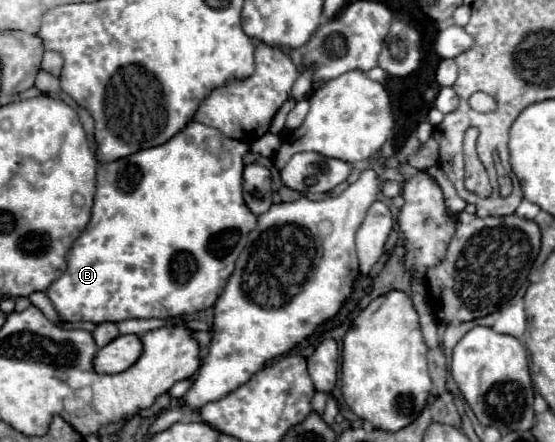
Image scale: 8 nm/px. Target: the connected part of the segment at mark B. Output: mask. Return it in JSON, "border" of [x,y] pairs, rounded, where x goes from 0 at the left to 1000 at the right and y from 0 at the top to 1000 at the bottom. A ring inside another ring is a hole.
{"border":[[[341,276],[326,299],[319,299],[319,308],[305,312],[290,330],[261,335],[254,344],[243,344],[240,353],[196,371],[182,371],[175,385],[175,434],[171,434],[164,502],[121,575],[121,611],[85,656],[85,670],[92,674],[103,706],[110,710],[110,724],[124,724],[124,729],[150,724],[150,729],[182,733],[182,729],[218,729],[232,719],[319,719],[319,715],[344,715],[359,701],[384,692],[395,665],[402,661],[409,629],[420,615],[427,579],[441,561],[445,529],[463,511],[463,489],[456,489],[456,480],[449,480],[449,471],[438,457],[438,348],[445,339],[449,330],[434,317],[402,312],[402,303],[391,299],[387,290],[366,285],[359,276]]]}

